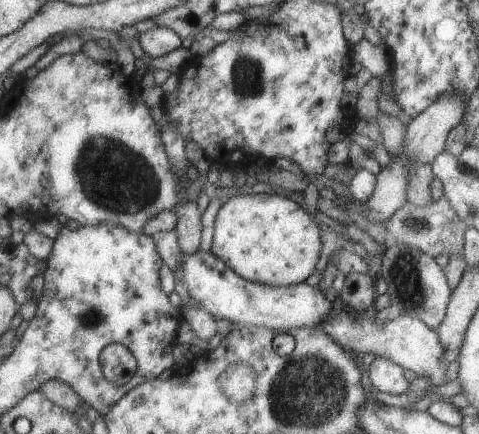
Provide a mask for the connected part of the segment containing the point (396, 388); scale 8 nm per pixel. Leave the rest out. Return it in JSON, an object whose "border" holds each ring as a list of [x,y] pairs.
{"border":[[[386,357],[373,360],[369,380],[372,386],[390,394],[402,394],[411,389],[411,383],[404,377],[404,367]]]}

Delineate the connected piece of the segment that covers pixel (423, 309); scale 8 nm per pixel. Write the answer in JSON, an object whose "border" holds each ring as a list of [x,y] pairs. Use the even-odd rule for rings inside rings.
{"border":[[[408,245],[388,247],[383,252],[380,276],[387,282],[393,306],[404,308],[404,314],[422,320],[430,328],[438,328],[451,299],[451,288],[444,268],[433,256]]]}

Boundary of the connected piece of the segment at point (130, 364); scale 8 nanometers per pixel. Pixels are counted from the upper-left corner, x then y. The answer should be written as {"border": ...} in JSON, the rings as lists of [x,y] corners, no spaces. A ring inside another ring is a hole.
{"border":[[[120,343],[106,345],[99,356],[102,372],[114,384],[126,384],[138,368],[135,356]]]}

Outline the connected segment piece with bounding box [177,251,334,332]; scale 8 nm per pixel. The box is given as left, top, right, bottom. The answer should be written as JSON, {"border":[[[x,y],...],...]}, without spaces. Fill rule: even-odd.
{"border":[[[196,251],[186,256],[187,259],[184,261],[183,270],[178,272],[177,275],[185,282],[189,296],[198,300],[202,308],[206,309],[214,318],[226,319],[235,328],[243,325],[258,325],[259,327],[268,327],[269,329],[287,332],[302,327],[318,327],[334,306],[334,303],[331,303],[326,298],[325,292],[318,285],[311,286],[306,281],[297,285],[282,285],[281,287],[253,283],[239,277],[229,266],[226,266],[223,260],[220,260],[212,252]]]}

